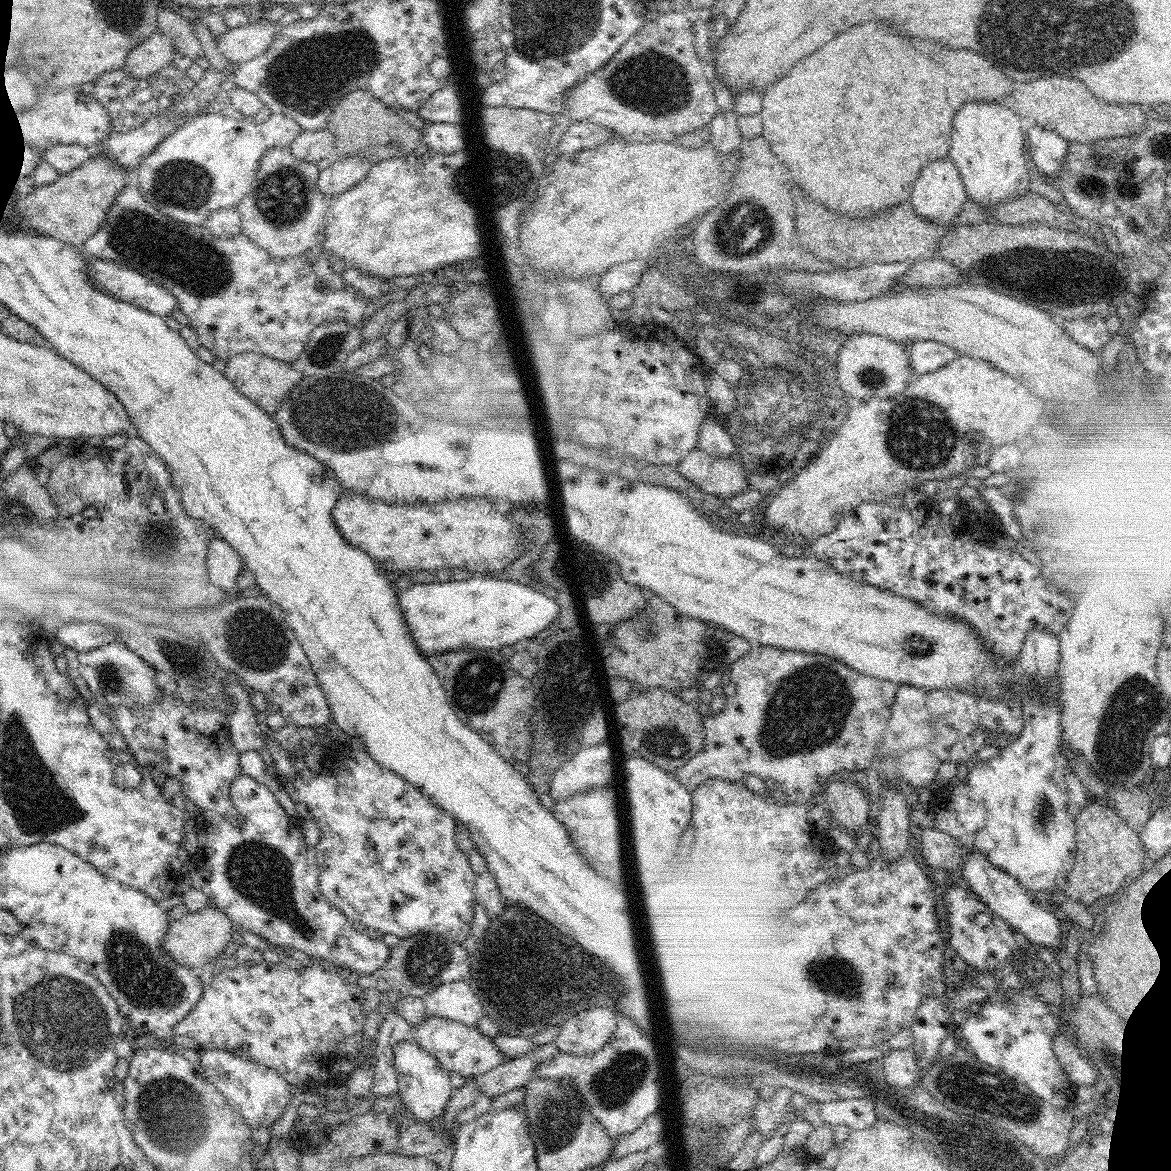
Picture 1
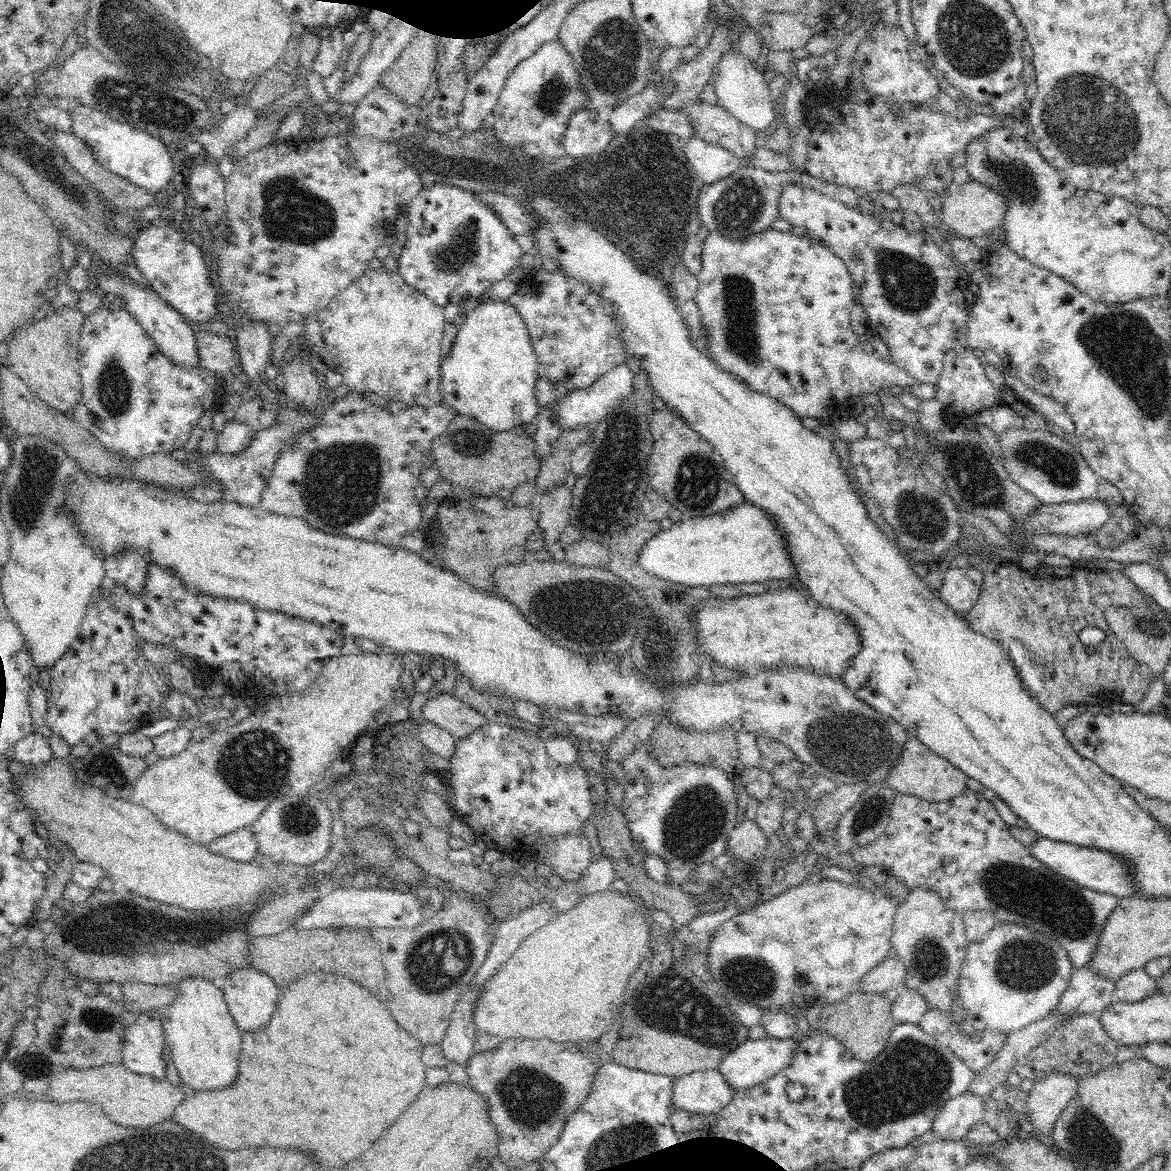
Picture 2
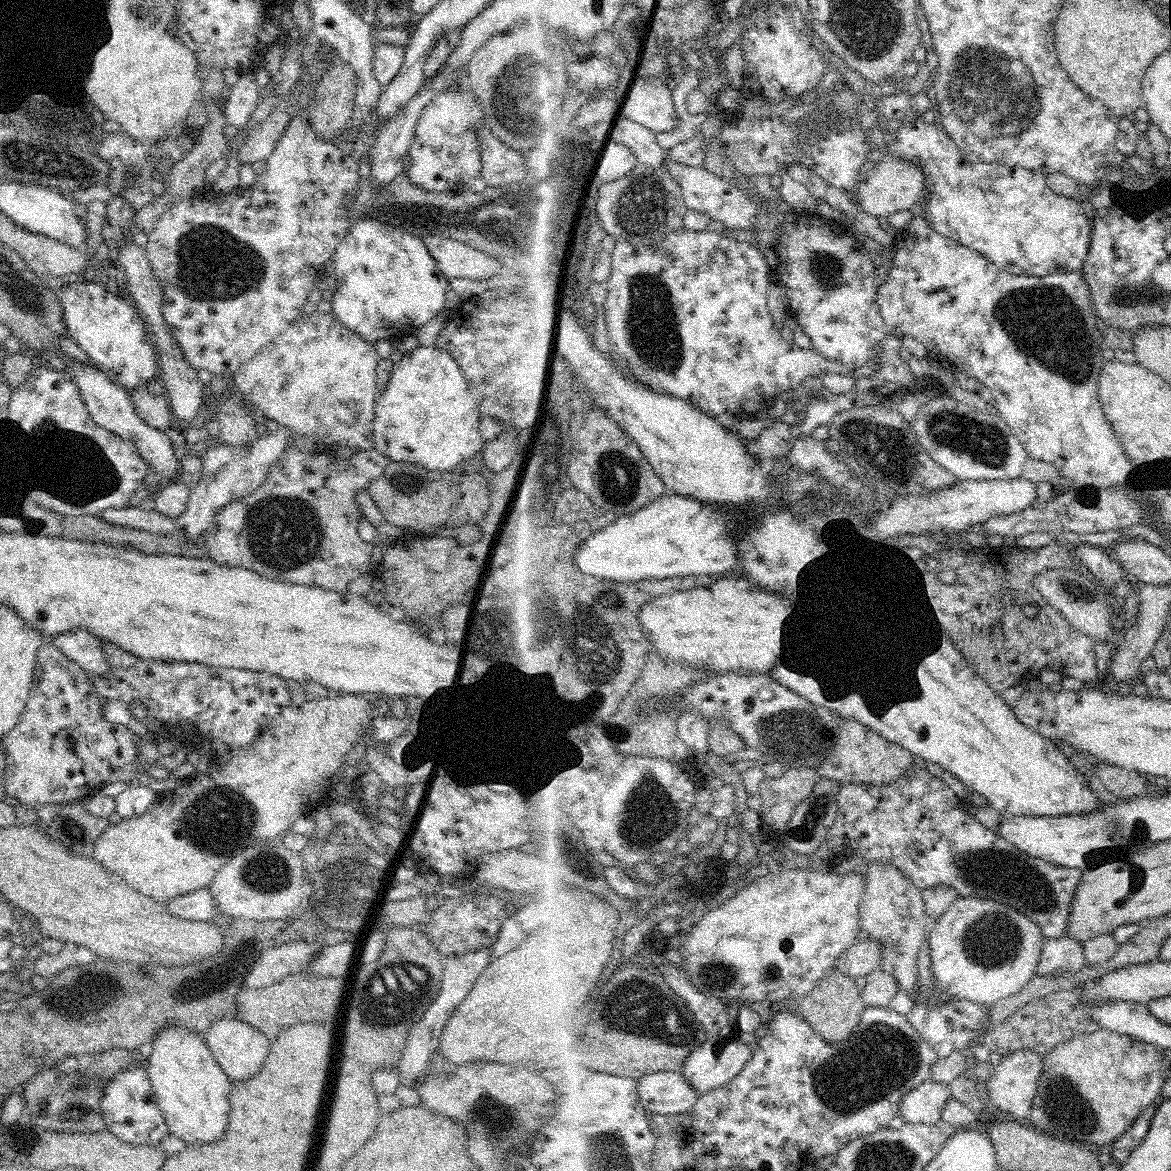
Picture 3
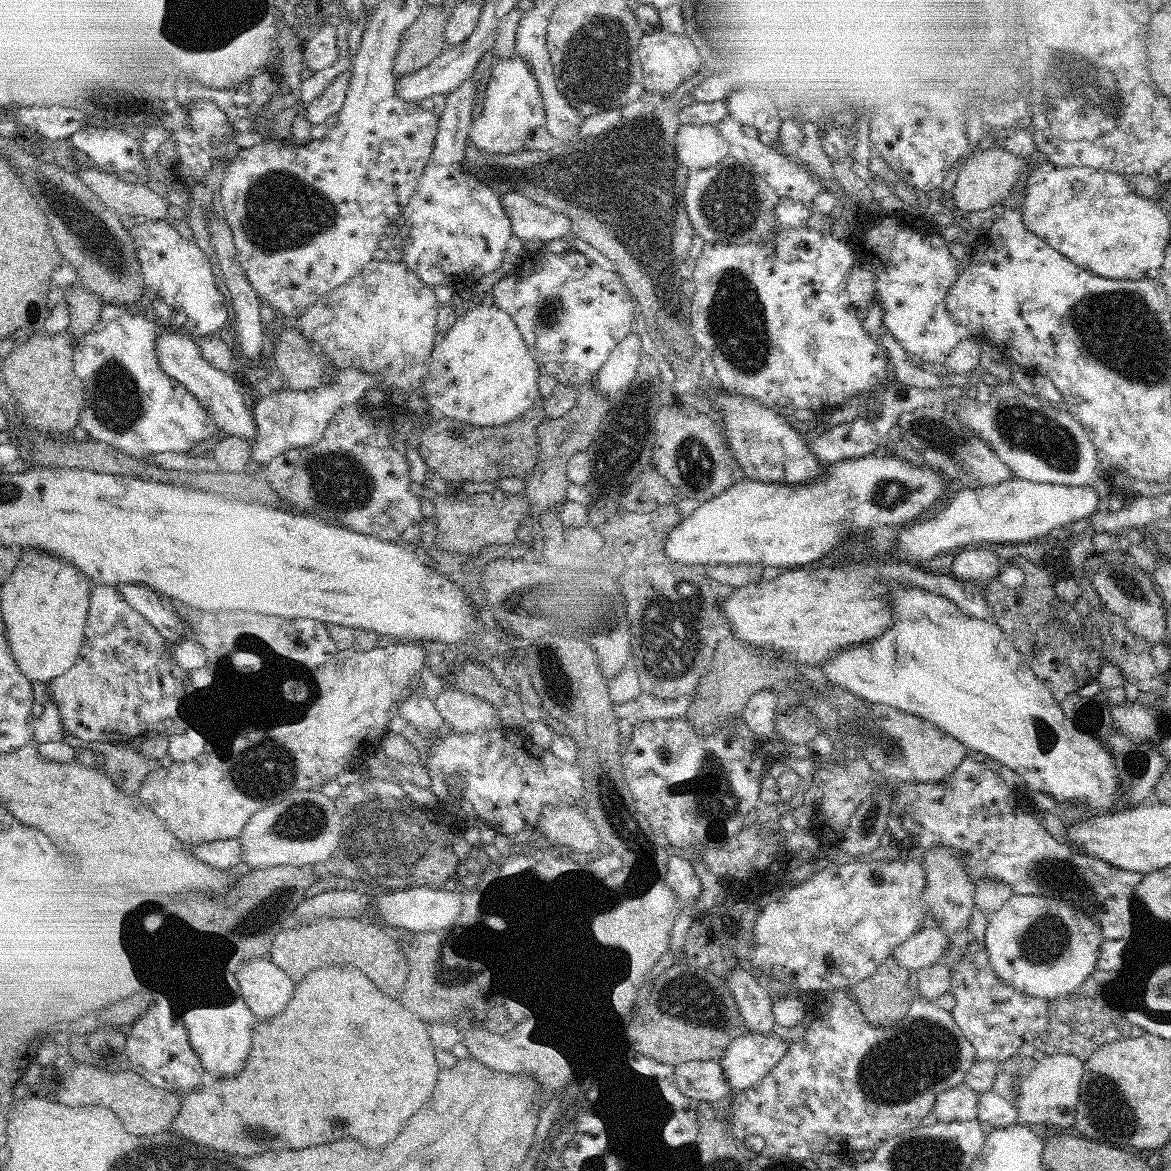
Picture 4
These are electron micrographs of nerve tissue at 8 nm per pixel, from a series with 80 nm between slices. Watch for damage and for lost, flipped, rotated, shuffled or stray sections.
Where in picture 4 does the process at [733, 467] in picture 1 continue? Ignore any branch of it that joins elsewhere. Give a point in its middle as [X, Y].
[468, 714]

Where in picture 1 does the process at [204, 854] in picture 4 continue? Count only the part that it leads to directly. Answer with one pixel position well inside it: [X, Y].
[926, 356]

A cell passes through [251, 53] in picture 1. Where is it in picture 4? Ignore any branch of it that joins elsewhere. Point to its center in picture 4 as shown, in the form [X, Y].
[960, 1104]

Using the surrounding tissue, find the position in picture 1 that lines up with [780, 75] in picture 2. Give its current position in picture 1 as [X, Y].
[376, 1088]

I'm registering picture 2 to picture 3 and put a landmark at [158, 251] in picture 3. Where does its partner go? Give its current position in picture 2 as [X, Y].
[239, 193]

